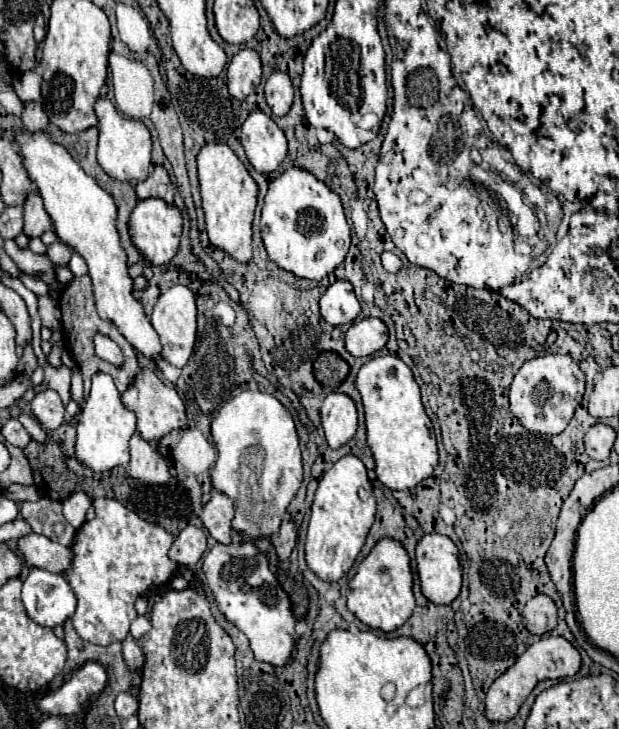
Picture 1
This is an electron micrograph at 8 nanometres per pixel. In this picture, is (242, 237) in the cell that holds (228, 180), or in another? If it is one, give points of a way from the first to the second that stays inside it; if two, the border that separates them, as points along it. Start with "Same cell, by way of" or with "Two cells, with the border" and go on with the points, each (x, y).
Same cell, by way of (237, 209)

